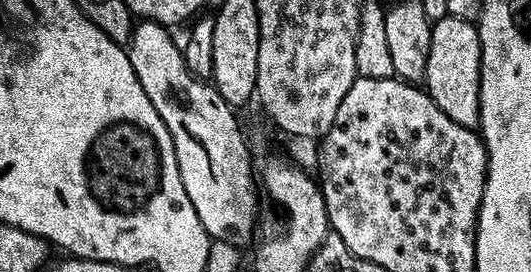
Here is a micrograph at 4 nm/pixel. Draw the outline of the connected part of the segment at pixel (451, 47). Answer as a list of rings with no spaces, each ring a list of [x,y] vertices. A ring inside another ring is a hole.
[[[445,16],[431,26],[429,59],[425,63],[422,84],[433,103],[461,127],[478,130],[479,80],[481,79],[481,43],[476,22]]]

